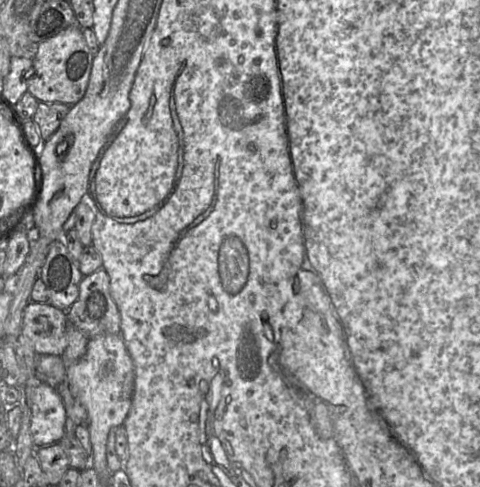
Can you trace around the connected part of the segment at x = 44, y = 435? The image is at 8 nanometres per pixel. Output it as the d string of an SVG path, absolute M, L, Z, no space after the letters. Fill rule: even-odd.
M40 383L31 392L31 434L35 449L59 442L68 430L72 430L72 425L60 395L47 383Z

